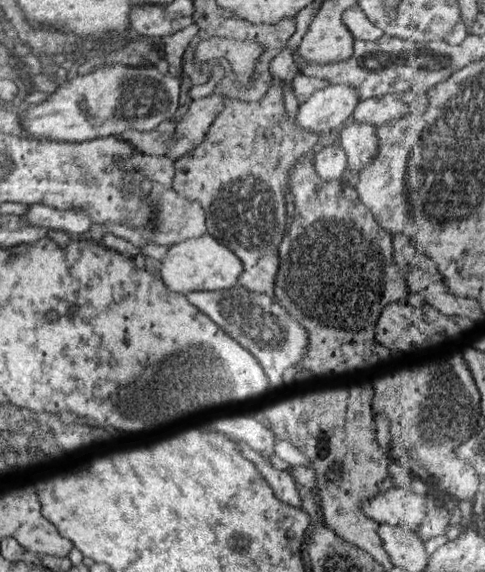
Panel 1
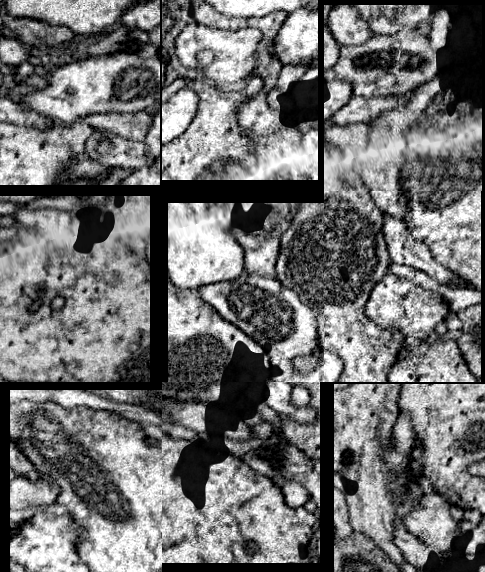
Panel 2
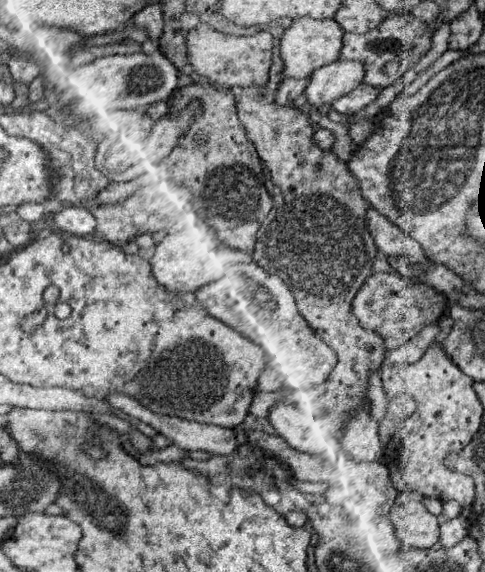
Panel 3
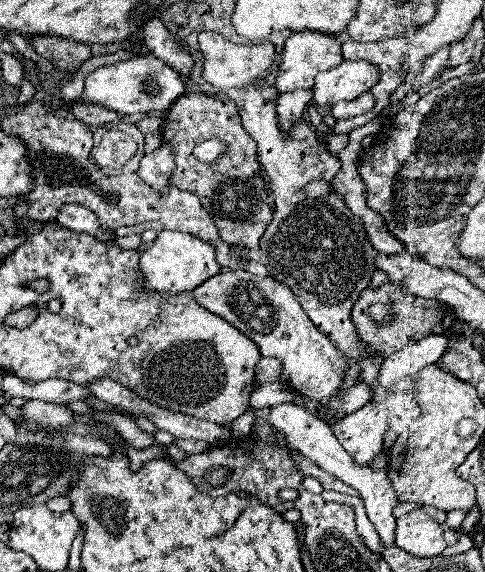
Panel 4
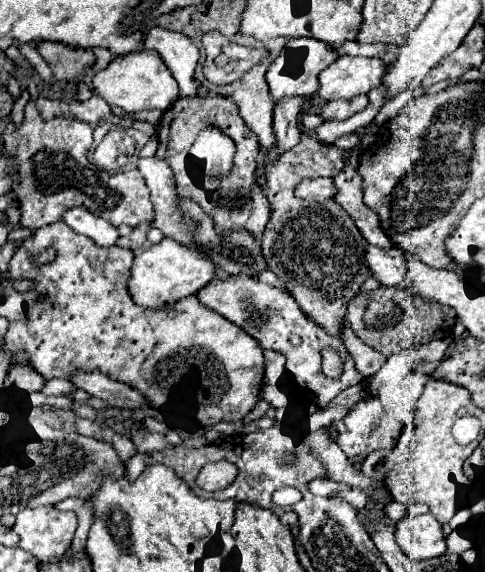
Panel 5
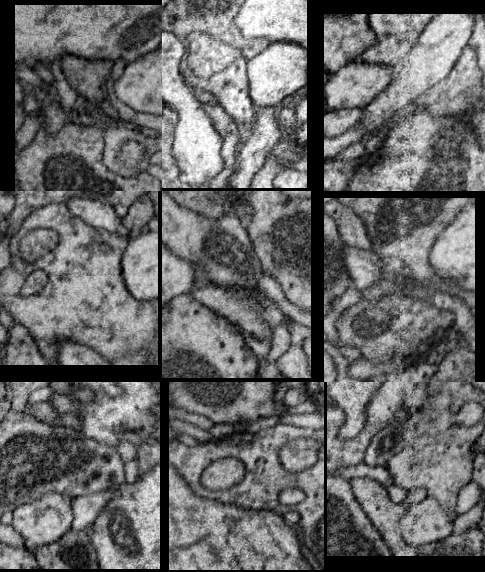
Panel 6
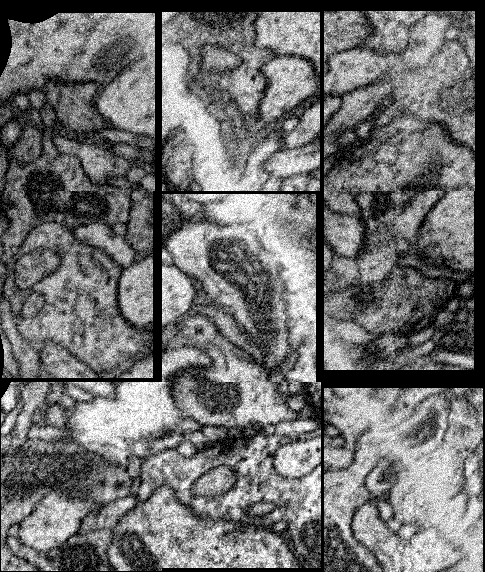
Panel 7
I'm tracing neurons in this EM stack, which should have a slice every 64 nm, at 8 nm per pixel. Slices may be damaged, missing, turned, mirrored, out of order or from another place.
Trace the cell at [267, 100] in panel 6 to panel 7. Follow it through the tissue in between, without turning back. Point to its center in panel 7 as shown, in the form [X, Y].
[290, 80]

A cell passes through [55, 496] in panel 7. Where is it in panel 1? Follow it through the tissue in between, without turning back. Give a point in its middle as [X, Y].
[7, 509]

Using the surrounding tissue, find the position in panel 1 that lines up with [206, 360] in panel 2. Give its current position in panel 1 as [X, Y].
[201, 375]

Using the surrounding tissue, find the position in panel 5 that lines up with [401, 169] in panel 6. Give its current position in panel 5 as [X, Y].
[401, 155]

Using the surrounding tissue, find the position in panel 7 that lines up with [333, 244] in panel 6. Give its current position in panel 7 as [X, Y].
[328, 219]

